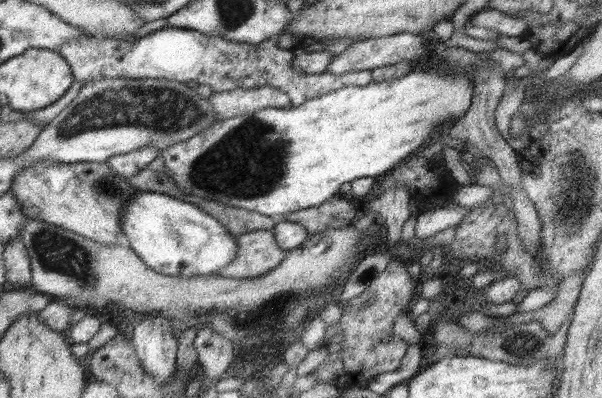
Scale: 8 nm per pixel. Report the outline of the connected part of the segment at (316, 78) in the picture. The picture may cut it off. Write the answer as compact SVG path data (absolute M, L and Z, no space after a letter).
M165 26L134 42L101 35L66 40L56 52L66 60L73 79L80 86L108 78L166 79L184 84L194 80L209 86L213 92L272 86L289 96L290 107L343 87L366 86L371 82L371 72L368 71L348 75L298 74L290 67L294 49L281 50L277 39L272 36L260 44L236 44L220 36L210 37L189 29Z

